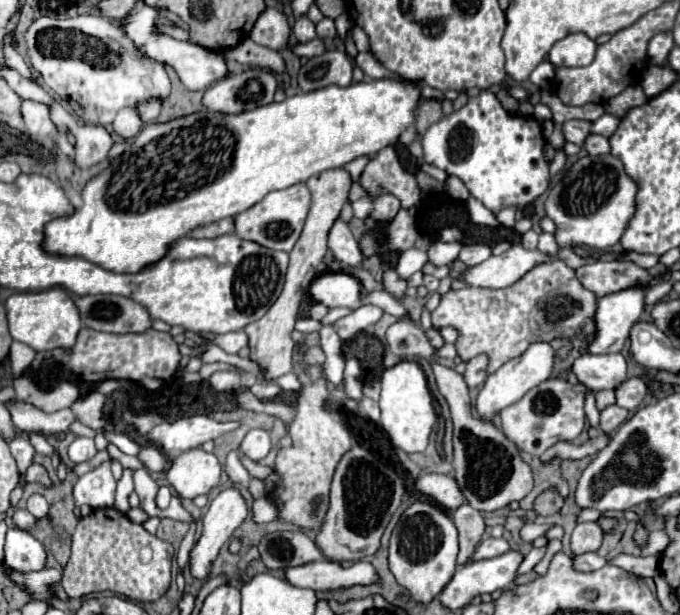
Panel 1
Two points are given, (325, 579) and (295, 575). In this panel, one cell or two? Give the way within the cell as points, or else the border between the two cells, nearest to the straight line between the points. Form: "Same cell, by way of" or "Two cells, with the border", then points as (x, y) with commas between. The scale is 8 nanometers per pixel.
Same cell, by way of (324, 578)

